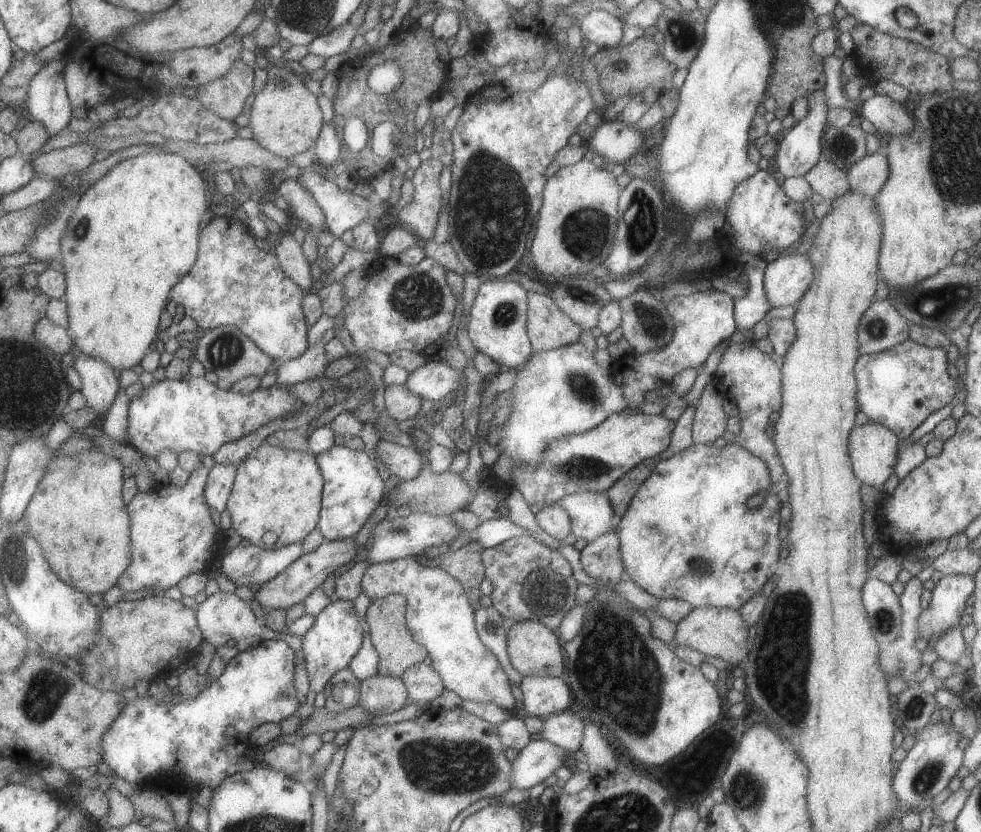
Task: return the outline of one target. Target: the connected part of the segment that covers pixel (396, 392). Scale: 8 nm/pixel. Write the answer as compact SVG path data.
M387 385L385 388L385 404L389 415L396 419L408 420L418 416L421 402L406 385Z

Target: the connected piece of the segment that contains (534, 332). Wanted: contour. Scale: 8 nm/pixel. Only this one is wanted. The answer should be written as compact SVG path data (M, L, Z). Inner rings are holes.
M527 292L528 336L535 351L549 351L579 340L583 328L561 311L550 293Z

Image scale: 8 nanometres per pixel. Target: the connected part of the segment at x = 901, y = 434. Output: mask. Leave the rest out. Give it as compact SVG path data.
M910 338L884 352L860 355L855 364L860 410L888 427L900 442L908 439L930 414L957 397L959 385L950 378L947 367L944 349L925 347Z

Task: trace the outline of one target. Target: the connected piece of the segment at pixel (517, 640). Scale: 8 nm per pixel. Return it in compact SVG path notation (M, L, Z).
M525 620L517 622L508 630L507 649L512 666L523 676L564 677L564 654L555 630L538 621Z

